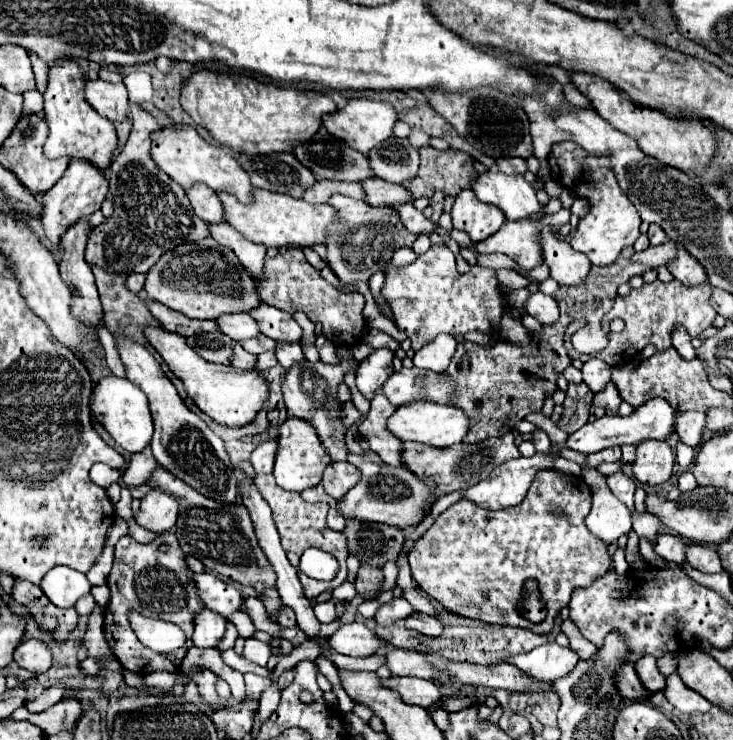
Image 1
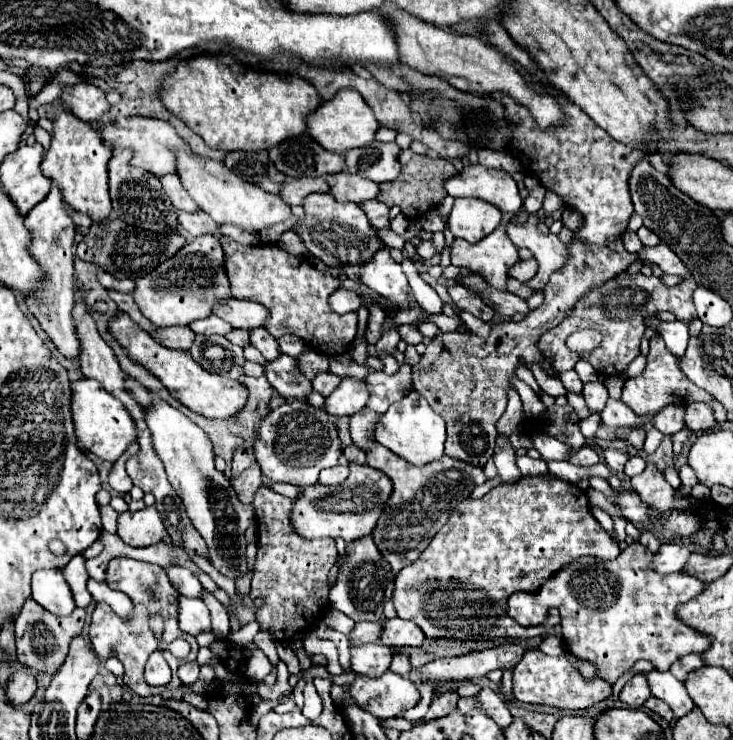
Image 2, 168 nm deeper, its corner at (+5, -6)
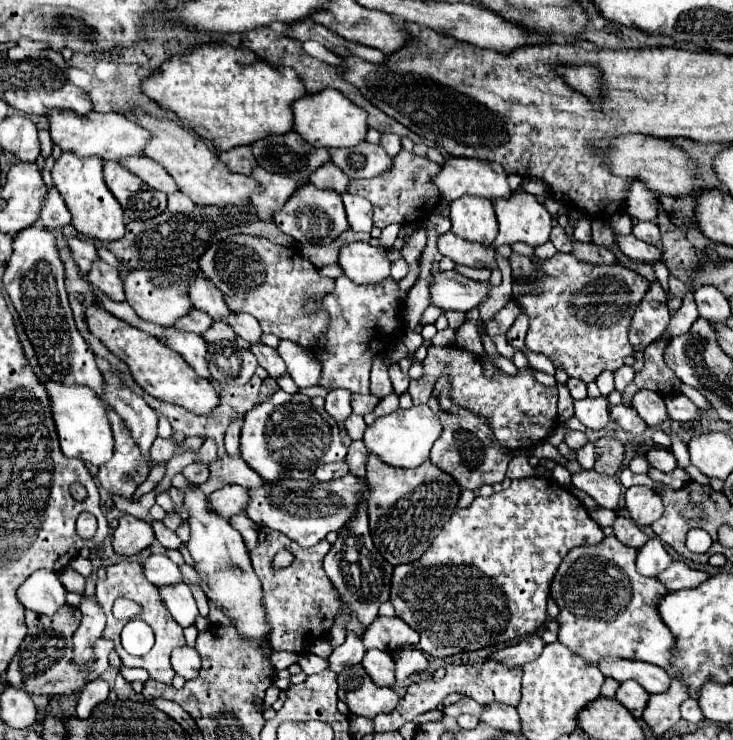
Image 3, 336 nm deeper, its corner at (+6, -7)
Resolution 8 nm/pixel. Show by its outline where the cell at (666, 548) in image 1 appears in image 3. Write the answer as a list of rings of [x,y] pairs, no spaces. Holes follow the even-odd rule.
[[[617,511],[617,519],[613,523],[613,533],[615,537],[631,547],[641,547],[641,543],[645,543],[649,537],[641,531],[641,527],[637,527],[633,521],[629,521],[627,517],[621,515],[621,511]]]

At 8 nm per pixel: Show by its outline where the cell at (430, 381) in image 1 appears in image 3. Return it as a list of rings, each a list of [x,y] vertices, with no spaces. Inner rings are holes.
[[[353,395],[353,413],[369,413],[379,403],[379,397],[375,395]]]

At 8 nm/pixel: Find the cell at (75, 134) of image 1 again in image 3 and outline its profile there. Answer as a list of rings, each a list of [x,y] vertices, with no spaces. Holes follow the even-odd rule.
[[[63,153],[53,167],[53,183],[61,193],[69,213],[71,225],[85,237],[95,241],[117,241],[125,233],[125,215],[121,205],[107,189],[103,181],[103,159],[101,157],[77,157],[75,153]]]

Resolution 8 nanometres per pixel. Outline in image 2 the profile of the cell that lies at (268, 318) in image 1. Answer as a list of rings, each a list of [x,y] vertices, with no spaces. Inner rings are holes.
[[[230,298],[230,302],[218,304],[214,308],[214,314],[226,320],[228,324],[232,324],[234,328],[242,328],[248,332],[256,328],[264,328],[266,322],[270,320],[270,312],[262,304],[256,304],[252,300],[238,300],[238,298]]]

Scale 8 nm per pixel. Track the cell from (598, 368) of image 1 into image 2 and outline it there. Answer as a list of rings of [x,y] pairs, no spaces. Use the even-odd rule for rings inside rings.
[[[600,380],[596,382],[586,382],[582,396],[586,398],[586,404],[590,408],[590,412],[600,412],[608,400],[608,392],[604,388],[604,384]]]

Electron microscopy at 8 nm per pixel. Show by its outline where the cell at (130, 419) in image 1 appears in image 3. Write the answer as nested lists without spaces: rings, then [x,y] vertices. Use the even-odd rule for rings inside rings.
[[[41,377],[41,381],[45,383],[45,389],[49,391],[49,399],[53,403],[53,419],[55,419],[55,429],[59,435],[59,445],[65,457],[77,457],[83,461],[89,461],[91,465],[103,465],[113,457],[113,433],[107,421],[107,411],[103,401],[89,389],[89,387],[67,387],[63,383],[55,383],[55,381],[45,381]]]

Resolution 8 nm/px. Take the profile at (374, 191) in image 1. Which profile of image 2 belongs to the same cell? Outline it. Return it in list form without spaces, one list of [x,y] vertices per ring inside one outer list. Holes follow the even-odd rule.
[[[340,172],[340,174],[332,174],[326,178],[330,188],[332,188],[332,196],[340,202],[366,202],[366,200],[374,200],[380,194],[380,186],[376,182],[370,182],[366,178],[360,178],[356,174],[348,174],[348,172]]]

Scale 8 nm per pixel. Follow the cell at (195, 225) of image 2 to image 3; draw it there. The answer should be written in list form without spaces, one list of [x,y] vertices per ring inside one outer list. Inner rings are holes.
[[[175,191],[167,199],[169,199],[169,211],[171,213],[193,213],[195,211],[195,203],[181,191]]]

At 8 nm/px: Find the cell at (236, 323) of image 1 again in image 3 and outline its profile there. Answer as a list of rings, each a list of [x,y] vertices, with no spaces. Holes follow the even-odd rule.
[[[191,309],[189,315],[181,317],[173,327],[177,327],[179,331],[193,331],[197,335],[201,335],[203,331],[207,331],[211,327],[213,319],[209,319],[209,315],[205,315],[203,311],[197,311],[197,309]]]

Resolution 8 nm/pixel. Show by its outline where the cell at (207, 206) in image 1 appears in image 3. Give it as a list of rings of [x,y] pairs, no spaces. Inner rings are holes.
[[[133,157],[133,159],[121,159],[119,163],[121,167],[125,167],[127,171],[133,171],[137,177],[141,177],[145,183],[149,183],[149,187],[163,191],[163,193],[173,193],[177,191],[177,185],[173,183],[173,177],[153,159],[149,157]]]

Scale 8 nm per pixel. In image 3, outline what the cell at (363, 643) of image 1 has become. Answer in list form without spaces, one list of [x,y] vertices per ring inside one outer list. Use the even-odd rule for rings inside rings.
[[[371,649],[365,653],[361,665],[365,667],[365,671],[369,673],[369,677],[381,685],[381,687],[395,687],[395,661],[389,653],[379,651],[379,649]]]

